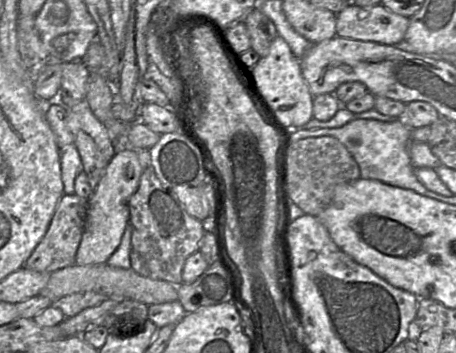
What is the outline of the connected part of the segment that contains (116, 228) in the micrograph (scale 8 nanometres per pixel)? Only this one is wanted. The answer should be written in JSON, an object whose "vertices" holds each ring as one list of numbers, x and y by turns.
{"vertices":[[117,149,96,189,88,198,84,231,75,257,76,264,104,264,117,249,129,223,128,201,138,188,142,171,134,150]]}

